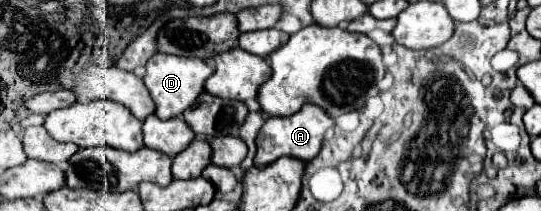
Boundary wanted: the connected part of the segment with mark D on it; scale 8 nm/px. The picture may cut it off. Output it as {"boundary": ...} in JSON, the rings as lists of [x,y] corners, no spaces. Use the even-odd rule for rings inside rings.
{"boundary":[[[154,54],[146,62],[146,76],[144,84],[156,104],[154,114],[160,120],[174,118],[182,114],[186,108],[190,108],[200,92],[204,90],[204,80],[212,74],[212,66],[200,58],[186,58],[186,56],[170,56],[170,54]]]}

